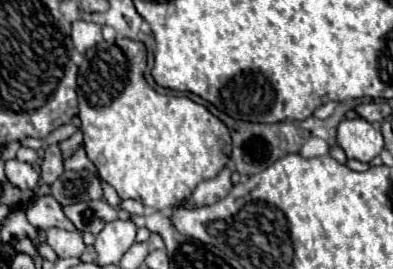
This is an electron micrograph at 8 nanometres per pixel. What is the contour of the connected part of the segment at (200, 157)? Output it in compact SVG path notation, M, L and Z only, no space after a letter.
M116 37L114 43L102 41L88 49L78 71L78 107L84 133L84 147L90 161L96 165L100 179L112 185L122 199L138 199L146 207L166 211L176 201L184 201L192 195L196 185L204 179L216 177L230 157L230 131L214 117L204 105L194 103L188 97L158 95L144 79L146 47L142 41L128 37Z

